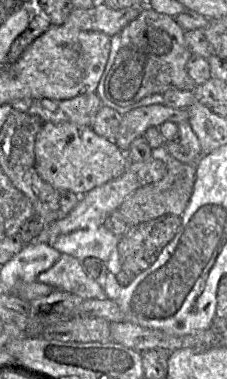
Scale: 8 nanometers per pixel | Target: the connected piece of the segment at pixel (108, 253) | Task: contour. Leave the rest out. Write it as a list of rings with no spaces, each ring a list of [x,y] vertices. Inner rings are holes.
[[[93,224],[84,229],[59,235],[54,241],[51,241],[51,245],[61,254],[69,254],[77,258],[80,262],[87,257],[99,258],[106,264],[107,270],[117,275],[121,271],[117,251],[119,238],[107,230],[103,224]]]

